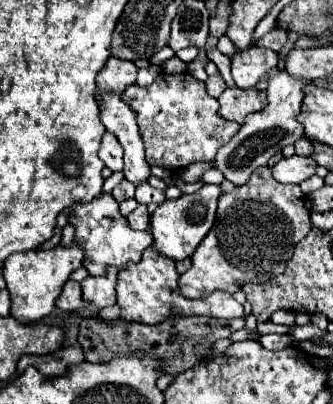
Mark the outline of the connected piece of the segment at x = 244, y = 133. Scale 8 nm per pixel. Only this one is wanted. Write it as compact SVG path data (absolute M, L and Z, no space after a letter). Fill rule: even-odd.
M286 68L268 78L266 108L256 114L250 114L238 130L238 134L218 152L214 160L214 166L224 174L226 180L230 180L232 184L244 184L256 168L266 166L276 152L304 136L304 126L300 126L296 116L300 112L300 104L304 98L304 86L308 84L312 84L310 78L296 78L288 74Z

